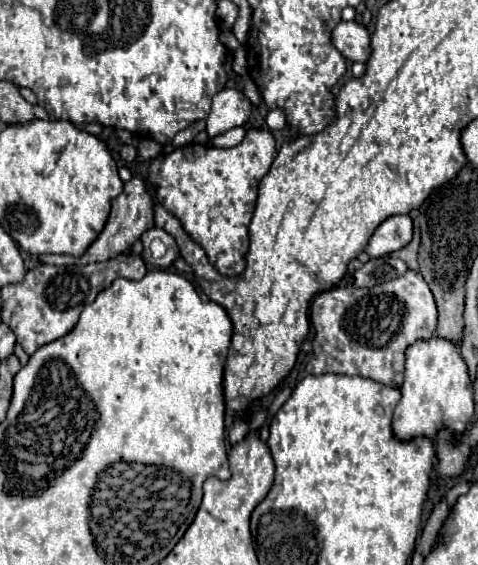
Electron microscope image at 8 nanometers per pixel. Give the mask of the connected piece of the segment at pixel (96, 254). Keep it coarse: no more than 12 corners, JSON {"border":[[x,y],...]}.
{"border":[[133,177],[111,203],[99,237],[81,257],[51,265],[89,265],[131,249],[153,227],[153,199]]}

